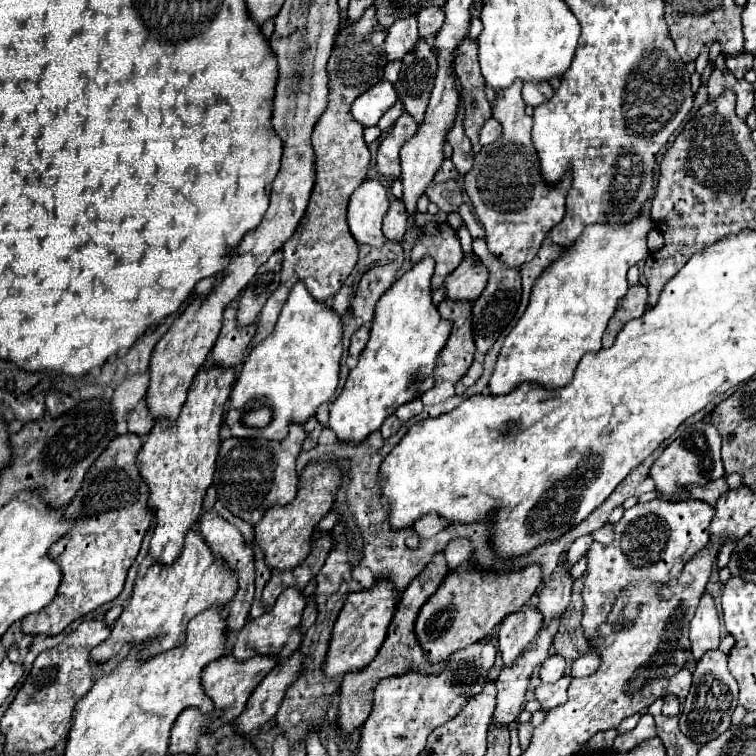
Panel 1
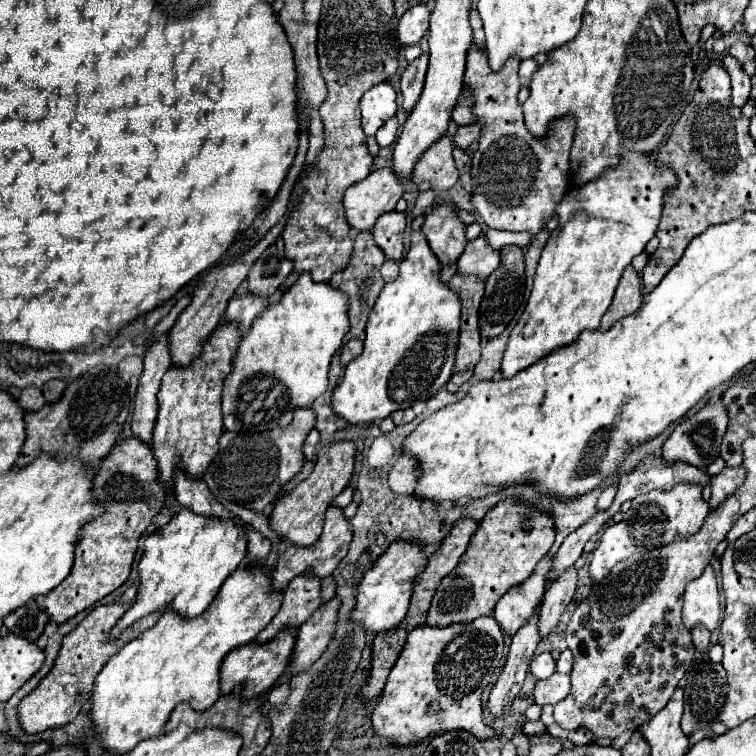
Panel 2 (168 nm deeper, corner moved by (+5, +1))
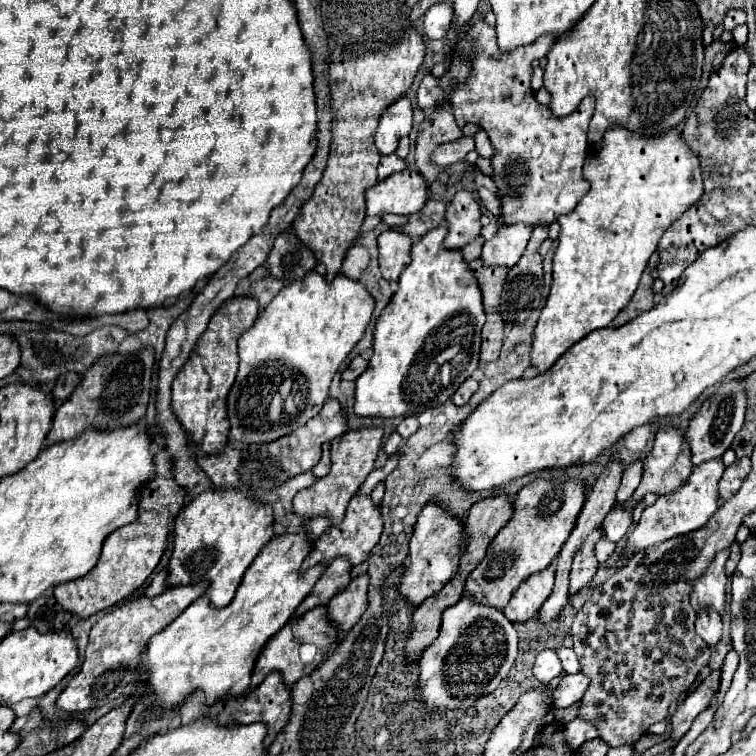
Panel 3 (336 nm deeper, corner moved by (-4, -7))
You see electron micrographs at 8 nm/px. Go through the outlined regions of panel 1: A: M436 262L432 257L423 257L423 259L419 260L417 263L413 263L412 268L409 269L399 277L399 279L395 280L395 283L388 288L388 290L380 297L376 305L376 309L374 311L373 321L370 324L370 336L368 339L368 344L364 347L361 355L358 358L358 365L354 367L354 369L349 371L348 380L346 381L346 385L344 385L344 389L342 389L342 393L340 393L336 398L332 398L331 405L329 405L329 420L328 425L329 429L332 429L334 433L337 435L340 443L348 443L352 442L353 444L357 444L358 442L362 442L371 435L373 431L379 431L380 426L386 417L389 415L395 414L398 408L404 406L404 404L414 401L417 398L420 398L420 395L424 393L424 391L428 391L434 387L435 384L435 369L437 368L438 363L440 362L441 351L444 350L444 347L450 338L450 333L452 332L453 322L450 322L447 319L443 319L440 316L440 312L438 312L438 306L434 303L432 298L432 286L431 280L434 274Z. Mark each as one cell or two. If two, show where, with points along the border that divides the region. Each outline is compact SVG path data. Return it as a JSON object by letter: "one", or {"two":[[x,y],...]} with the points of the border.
{"A":"one"}

